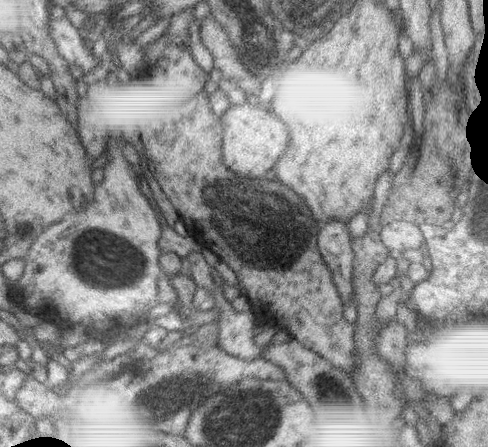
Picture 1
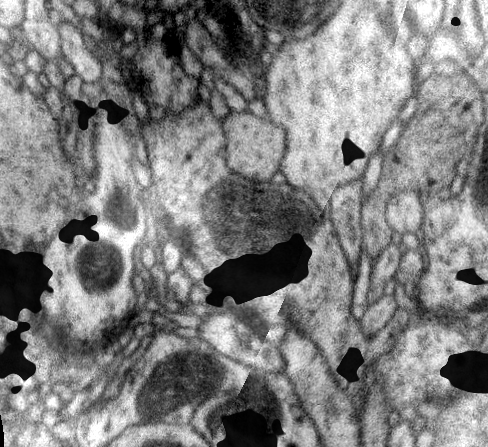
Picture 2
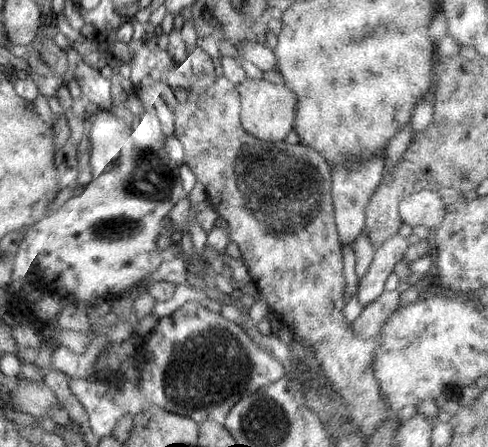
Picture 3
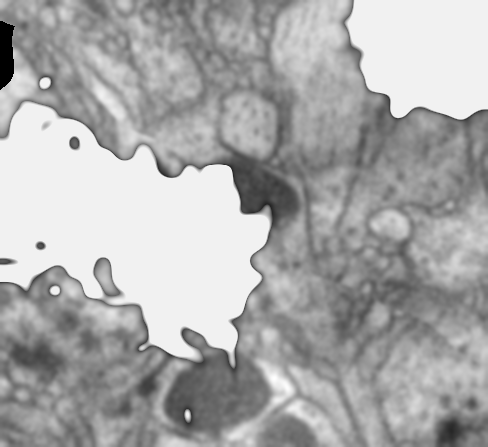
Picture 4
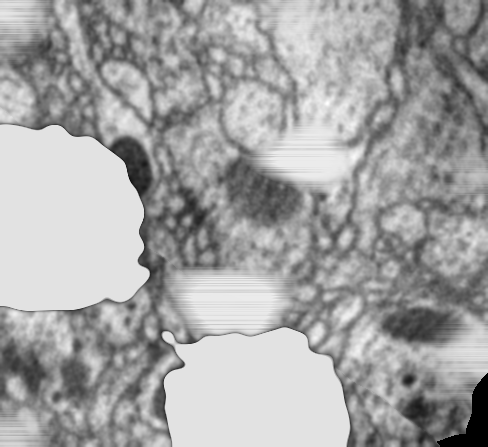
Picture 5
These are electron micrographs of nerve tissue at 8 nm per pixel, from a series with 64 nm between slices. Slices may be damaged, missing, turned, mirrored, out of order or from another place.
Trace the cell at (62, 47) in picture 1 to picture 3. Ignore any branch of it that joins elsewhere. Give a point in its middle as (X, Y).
(93, 85)

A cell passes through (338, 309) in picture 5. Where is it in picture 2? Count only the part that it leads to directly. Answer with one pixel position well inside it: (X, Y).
(387, 264)

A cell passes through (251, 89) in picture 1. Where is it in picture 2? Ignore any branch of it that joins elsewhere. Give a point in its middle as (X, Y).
(204, 46)

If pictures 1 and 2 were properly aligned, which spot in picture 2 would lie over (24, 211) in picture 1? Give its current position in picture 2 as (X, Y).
(25, 228)

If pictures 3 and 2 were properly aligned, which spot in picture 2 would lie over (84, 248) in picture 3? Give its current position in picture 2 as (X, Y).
(81, 285)

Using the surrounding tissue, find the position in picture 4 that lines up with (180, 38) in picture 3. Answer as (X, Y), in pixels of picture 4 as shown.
(189, 22)

